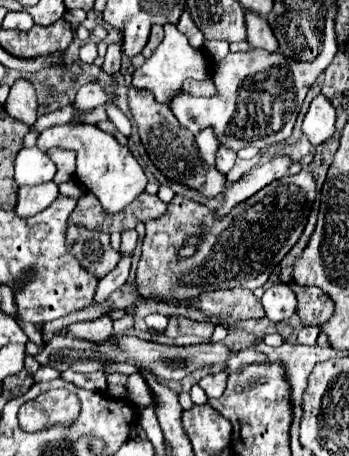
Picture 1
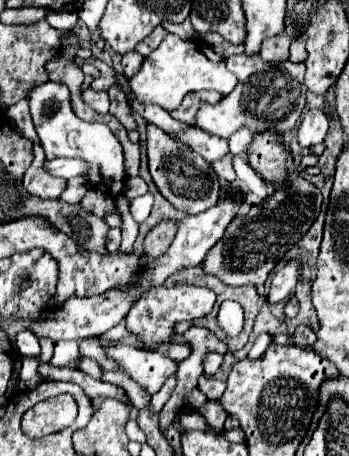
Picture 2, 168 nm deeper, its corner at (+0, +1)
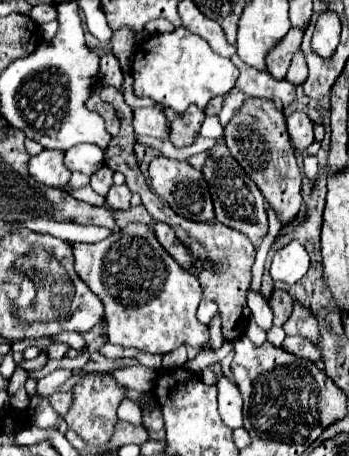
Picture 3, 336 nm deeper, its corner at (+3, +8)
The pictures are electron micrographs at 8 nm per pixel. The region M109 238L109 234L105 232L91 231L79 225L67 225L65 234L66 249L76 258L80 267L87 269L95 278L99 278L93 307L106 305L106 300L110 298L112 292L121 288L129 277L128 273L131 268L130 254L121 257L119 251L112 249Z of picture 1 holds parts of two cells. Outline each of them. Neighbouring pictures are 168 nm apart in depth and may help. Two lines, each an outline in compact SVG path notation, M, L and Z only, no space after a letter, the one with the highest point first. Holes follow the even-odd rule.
M67 225L65 246L80 267L91 272L95 278L104 277L116 268L121 255L113 250L109 234L91 231L79 225Z
M126 254L124 257L120 257L116 268L113 268L112 272L109 272L104 279L99 279L99 284L94 295L93 307L103 307L103 305L106 305L106 300L110 298L112 292L125 284L129 277L130 264L130 254Z

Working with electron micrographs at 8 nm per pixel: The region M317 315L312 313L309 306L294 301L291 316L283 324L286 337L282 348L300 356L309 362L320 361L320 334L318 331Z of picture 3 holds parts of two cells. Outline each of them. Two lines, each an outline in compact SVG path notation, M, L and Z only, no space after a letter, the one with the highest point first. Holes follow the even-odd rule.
M294 301L294 308L291 316L283 324L283 331L286 336L300 335L307 337L313 343L320 342L320 334L318 331L317 315L312 313L309 306L301 305Z
M300 335L286 336L282 343L282 348L287 352L292 352L295 356L300 356L309 362L320 361L320 347L318 343L313 343L310 339Z

